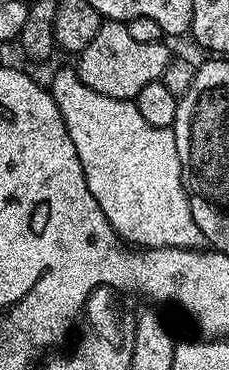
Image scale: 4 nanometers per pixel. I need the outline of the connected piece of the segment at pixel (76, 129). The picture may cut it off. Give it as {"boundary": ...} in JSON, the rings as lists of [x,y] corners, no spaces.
{"boundary":[[[72,67],[61,68],[54,74],[51,91],[55,106],[59,106],[59,114],[63,114],[67,134],[71,134],[71,142],[75,142],[75,154],[79,154],[87,186],[118,237],[130,245],[147,248],[204,249],[207,244],[205,235],[199,226],[195,226],[195,218],[191,218],[189,195],[181,181],[179,150],[175,146],[173,129],[152,128],[144,121],[143,114],[139,114],[134,101],[107,98],[107,94],[91,90]]]}

